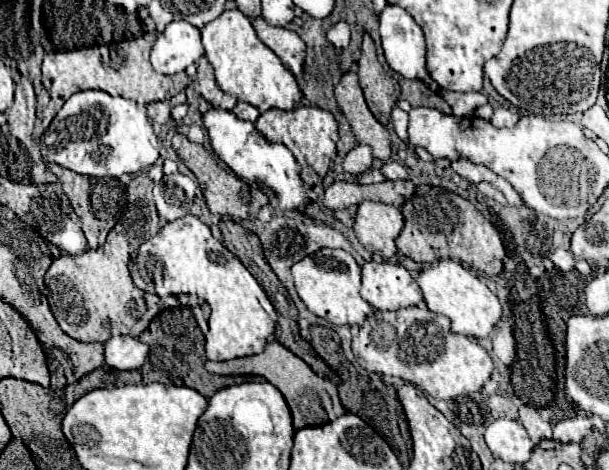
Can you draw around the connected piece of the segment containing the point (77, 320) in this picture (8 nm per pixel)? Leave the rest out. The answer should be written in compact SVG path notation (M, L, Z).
M151 180L151 194L127 194L127 203L122 215L108 233L105 244L97 250L87 250L81 256L75 256L75 286L71 286L69 254L63 254L61 258L53 260L51 268L47 270L47 288L44 294L48 298L55 320L71 338L79 342L107 342L107 338L111 338L113 334L139 336L149 326L145 312L149 317L155 317L163 308L157 295L145 294L131 282L127 268L131 254L160 230L159 216L153 202L153 186L154 182Z

